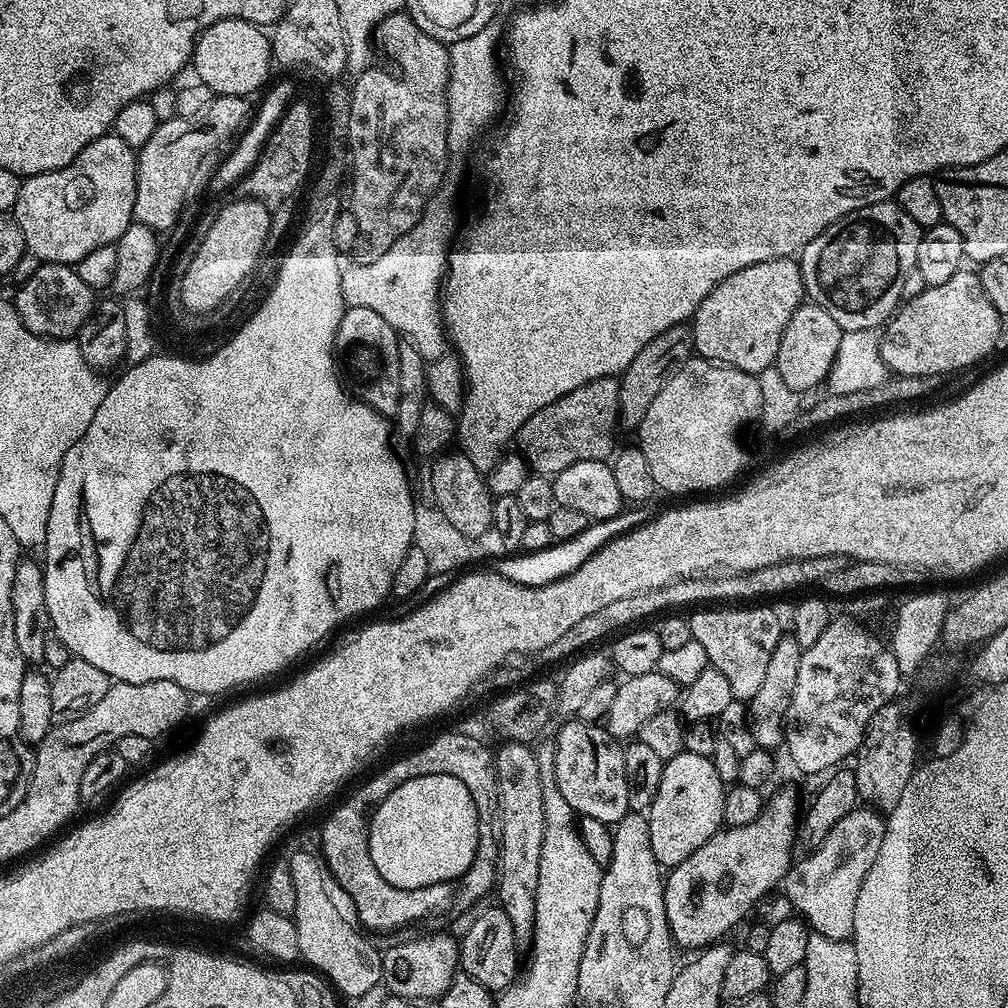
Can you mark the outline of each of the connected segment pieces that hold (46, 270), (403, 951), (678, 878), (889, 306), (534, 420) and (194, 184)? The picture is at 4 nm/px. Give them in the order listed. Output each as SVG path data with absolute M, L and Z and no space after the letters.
M37 263L34 274L23 280L19 287L14 295L18 318L22 318L26 330L48 340L73 339L98 303L97 293L78 278L75 267L70 264Z
M424 936L421 940L408 940L405 944L396 944L382 956L382 983L389 993L407 1000L436 1000L444 995L450 982L458 974L460 950L457 941L448 936Z
M780 792L777 796L768 796L764 809L758 814L758 818L754 822L750 822L746 826L740 826L738 828L729 828L727 826L721 827L719 832L715 832L703 844L698 846L698 850L694 850L694 854L690 854L690 858L686 858L686 862L682 862L676 868L671 869L667 873L666 879L664 880L664 905L666 906L666 916L668 918L668 925L672 931L673 941L677 945L680 944L684 948L692 948L691 950L703 950L717 942L725 939L724 935L763 898L764 895L767 897L769 893L773 891L772 887L779 885L784 879L784 875L788 872L788 869L792 867L794 863L794 855L792 856L792 848L794 852L794 845L796 844L796 829L798 827L798 808L796 812L796 800L788 792Z
M884 200L880 204L868 204L864 208L854 210L834 222L814 242L810 242L804 251L799 253L798 263L804 279L804 290L811 303L822 306L834 322L844 332L879 329L895 313L901 303L902 286L906 283L906 274L916 271L918 258L918 242L922 229L906 210L902 210L892 200Z
M603 376L594 382L586 382L578 390L572 390L570 394L550 402L550 406L542 406L538 414L531 416L521 426L514 444L515 447L520 447L517 448L519 455L523 456L525 464L535 475L551 478L574 462L607 461L617 447L619 419L619 379L615 376Z
M213 95L210 106L206 106L202 114L194 114L194 118L182 118L176 115L173 120L161 122L154 130L150 142L146 142L146 146L138 150L136 157L136 193L132 211L135 223L145 224L157 234L175 229L180 211L187 206L188 200L194 199L203 188L206 188L211 181L212 173L216 171L220 161L228 155L240 133L248 127L248 121L253 115L254 104L249 97Z

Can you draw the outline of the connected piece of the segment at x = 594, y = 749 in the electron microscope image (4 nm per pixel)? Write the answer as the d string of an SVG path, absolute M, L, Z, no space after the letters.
M579 718L565 720L554 747L558 790L577 817L598 818L598 822L614 826L629 812L623 747L599 723L587 724Z

